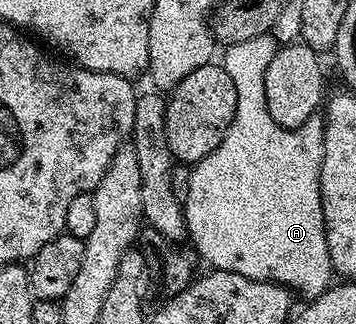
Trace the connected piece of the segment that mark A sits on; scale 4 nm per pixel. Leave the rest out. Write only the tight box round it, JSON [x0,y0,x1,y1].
[182,33,334,301]

